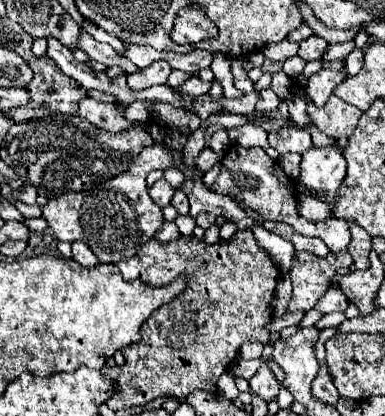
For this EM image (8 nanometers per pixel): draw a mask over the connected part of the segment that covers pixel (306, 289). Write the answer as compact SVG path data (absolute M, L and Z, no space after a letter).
M295 252L293 268L289 272L293 282L293 298L289 302L289 312L295 310L311 310L321 294L331 286L333 276L339 268L349 268L353 264L351 256L347 252L341 254L329 254L325 258L319 258L309 252Z

